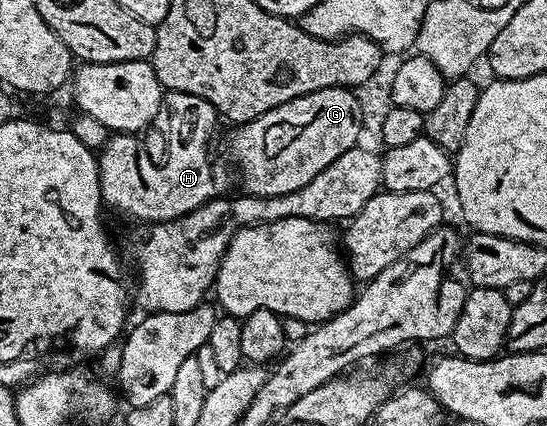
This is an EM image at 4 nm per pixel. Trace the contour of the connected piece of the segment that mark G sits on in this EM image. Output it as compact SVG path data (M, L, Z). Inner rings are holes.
M332 86L304 94L259 116L254 122L238 125L233 146L237 149L237 166L241 169L244 193L266 198L283 196L287 192L295 192L295 188L303 188L303 184L307 184L307 180L315 180L315 176L319 176L319 172L323 172L331 160L339 160L343 152L357 145L359 126L359 100L352 89L344 86Z

